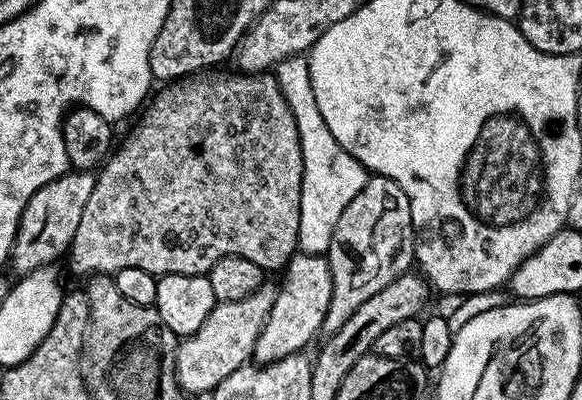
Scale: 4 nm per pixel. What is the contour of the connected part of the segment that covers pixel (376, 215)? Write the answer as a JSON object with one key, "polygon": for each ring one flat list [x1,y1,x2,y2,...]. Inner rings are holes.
{"polygon":[[372,176,353,203,341,211,341,219,337,219,337,227,325,256,331,272,332,291,322,332,330,335,345,327,345,319,349,319,349,315,353,315,365,299,377,295,389,287,393,279,412,268,415,261,415,228,411,222,409,195,405,195,393,179]]}

